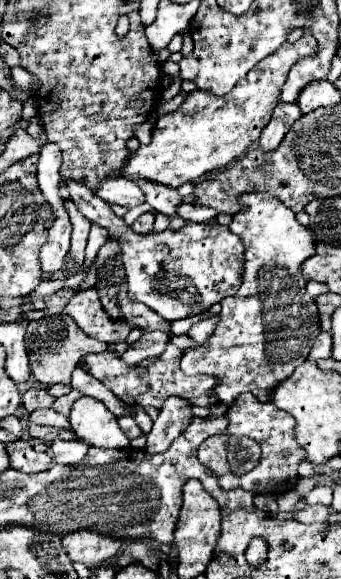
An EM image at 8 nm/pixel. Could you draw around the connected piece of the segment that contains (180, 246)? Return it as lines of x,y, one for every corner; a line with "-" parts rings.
63,180
71,200
79,212
93,224
109,230
109,238
121,242
123,264
127,272
127,294
131,300
149,306
165,320
181,320
193,314
207,312
225,296
233,296
241,284
243,244
239,236
231,234
227,226
215,220
197,224
187,222
179,230
163,230
159,234
137,234
115,216
111,206
97,198
89,188
75,180

